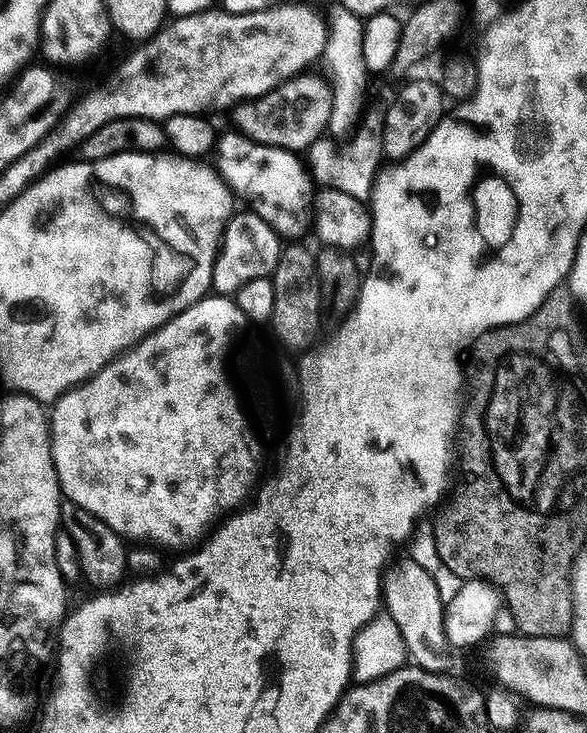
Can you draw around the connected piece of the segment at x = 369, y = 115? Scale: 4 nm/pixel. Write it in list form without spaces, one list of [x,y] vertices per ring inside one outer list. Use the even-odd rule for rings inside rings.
[[[383,105],[365,111],[361,122],[353,131],[351,138],[344,144],[342,150],[332,153],[333,139],[323,136],[315,140],[306,149],[306,164],[312,178],[324,188],[334,188],[342,193],[350,194],[359,200],[367,199],[371,195],[372,185],[379,173],[382,161],[382,130],[384,129]]]

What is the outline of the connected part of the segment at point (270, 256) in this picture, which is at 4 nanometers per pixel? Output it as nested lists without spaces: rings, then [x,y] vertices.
[[[239,212],[228,217],[212,271],[212,288],[222,296],[232,296],[250,278],[271,277],[280,257],[282,240],[276,231],[258,213]]]

